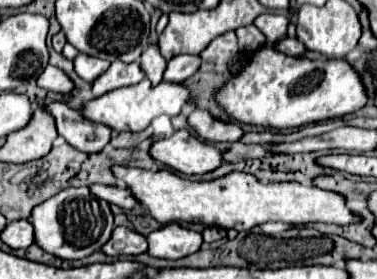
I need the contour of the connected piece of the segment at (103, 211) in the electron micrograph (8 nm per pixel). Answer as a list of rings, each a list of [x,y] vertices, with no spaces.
[[[69,186],[67,190],[59,190],[59,194],[35,206],[31,212],[31,224],[35,230],[35,244],[39,248],[63,260],[81,260],[93,252],[99,252],[101,246],[109,240],[113,230],[113,214],[109,204],[95,198],[87,186]]]

